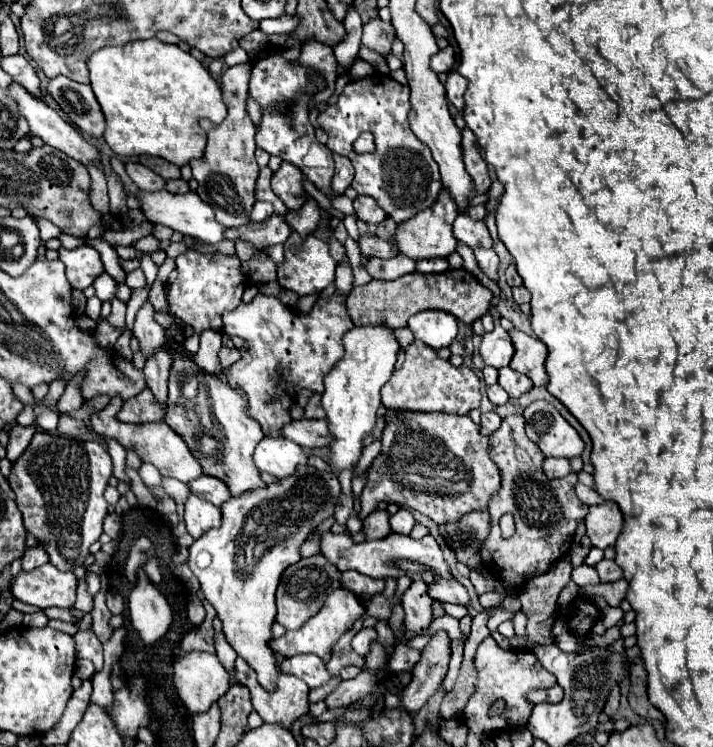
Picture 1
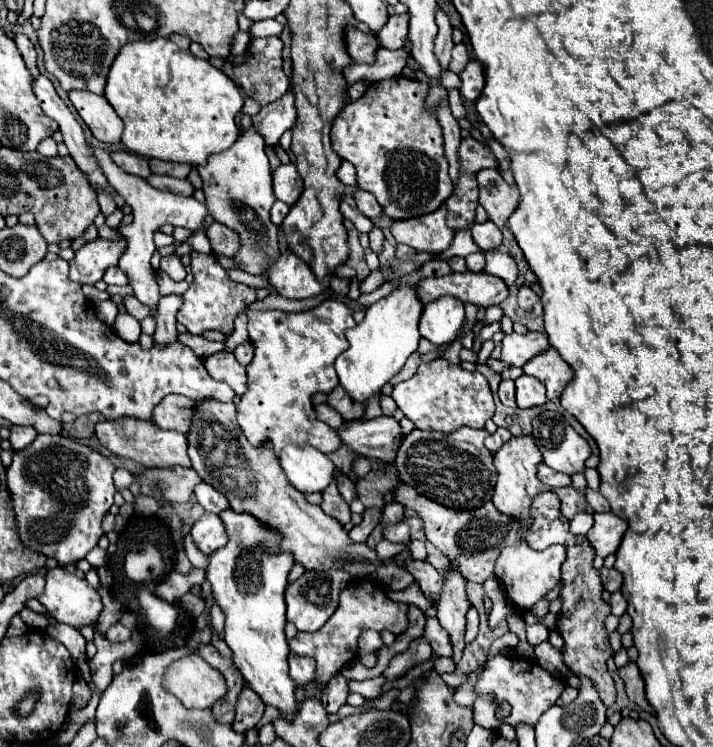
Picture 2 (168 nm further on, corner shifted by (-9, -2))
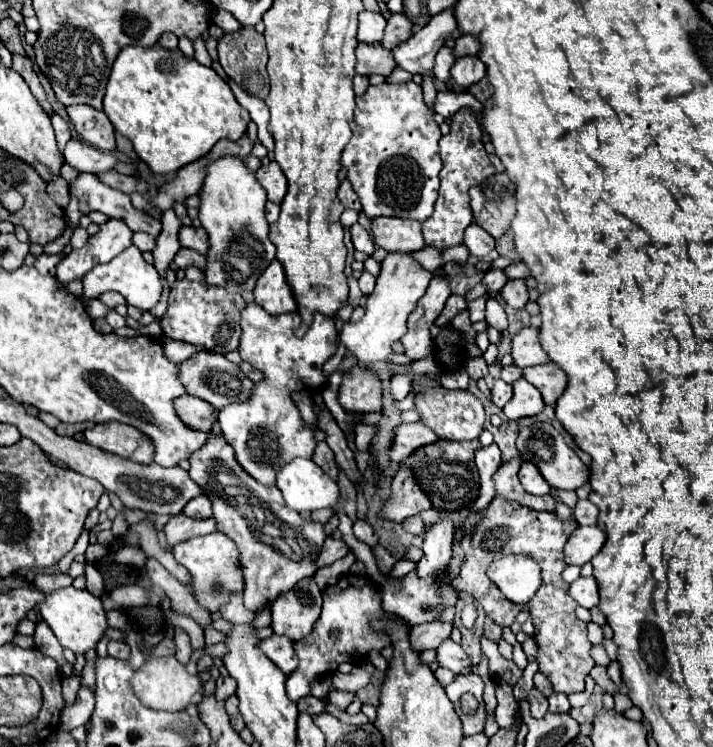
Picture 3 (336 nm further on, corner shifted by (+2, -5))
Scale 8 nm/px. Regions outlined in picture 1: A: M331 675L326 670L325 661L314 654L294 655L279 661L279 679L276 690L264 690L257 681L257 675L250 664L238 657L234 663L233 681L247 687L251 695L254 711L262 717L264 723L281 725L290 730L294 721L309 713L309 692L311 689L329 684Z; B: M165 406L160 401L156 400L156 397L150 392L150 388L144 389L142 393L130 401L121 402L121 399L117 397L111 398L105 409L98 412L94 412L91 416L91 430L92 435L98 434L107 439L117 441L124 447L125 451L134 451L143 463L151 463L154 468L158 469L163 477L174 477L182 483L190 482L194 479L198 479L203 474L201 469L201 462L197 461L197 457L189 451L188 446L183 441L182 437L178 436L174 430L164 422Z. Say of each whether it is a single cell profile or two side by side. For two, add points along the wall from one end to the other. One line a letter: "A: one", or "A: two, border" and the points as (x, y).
A: two, border (279, 672), (300, 677), (310, 689)
B: two, border (123, 403), (116, 415), (122, 421), (139, 423), (163, 420)

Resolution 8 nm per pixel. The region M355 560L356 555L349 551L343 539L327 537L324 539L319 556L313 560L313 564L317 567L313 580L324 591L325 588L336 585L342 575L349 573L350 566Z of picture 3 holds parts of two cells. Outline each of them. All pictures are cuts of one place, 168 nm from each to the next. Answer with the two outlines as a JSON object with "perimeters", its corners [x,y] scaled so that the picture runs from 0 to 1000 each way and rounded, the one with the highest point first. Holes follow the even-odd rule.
{"perimeters":[[[[463,718],[454,722],[447,744],[439,750],[439,755],[445,762],[464,758],[464,755],[482,747],[488,740],[491,740],[489,732],[487,727],[481,726],[481,722],[473,723]]],[[[491,739],[482,747],[464,755],[464,758],[445,762],[439,768],[439,776],[454,791],[456,787],[471,783],[480,770],[489,767],[491,758],[496,755],[498,750],[501,750],[499,743]]]]}

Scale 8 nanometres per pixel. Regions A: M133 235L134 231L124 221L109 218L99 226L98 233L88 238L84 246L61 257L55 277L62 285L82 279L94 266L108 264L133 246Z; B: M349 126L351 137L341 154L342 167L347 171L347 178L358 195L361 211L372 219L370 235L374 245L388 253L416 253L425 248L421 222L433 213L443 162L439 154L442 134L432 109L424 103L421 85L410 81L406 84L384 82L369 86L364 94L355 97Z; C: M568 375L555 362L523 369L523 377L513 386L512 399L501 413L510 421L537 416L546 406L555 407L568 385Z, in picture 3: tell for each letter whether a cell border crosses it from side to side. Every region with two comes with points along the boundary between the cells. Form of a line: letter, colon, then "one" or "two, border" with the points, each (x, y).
A: one
B: two, border (372, 219), (379, 215), (386, 215), (416, 219), (420, 222)
C: two, border (522, 377), (527, 379), (536, 388), (546, 405)

